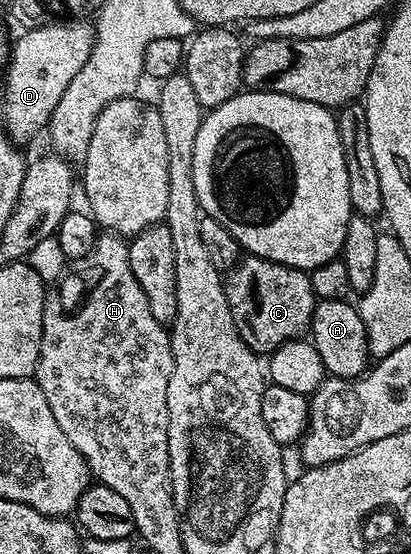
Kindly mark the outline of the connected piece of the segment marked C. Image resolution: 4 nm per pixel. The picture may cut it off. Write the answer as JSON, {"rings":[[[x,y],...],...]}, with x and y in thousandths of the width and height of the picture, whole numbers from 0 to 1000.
{"rings":[[[594,462],[552,496],[550,522],[567,569],[591,583],[599,596],[603,587],[601,601],[608,610],[613,601],[611,616],[635,641],[659,639],[691,617],[737,612],[757,597],[774,540],[759,525],[757,500],[742,489],[645,466]]]}

